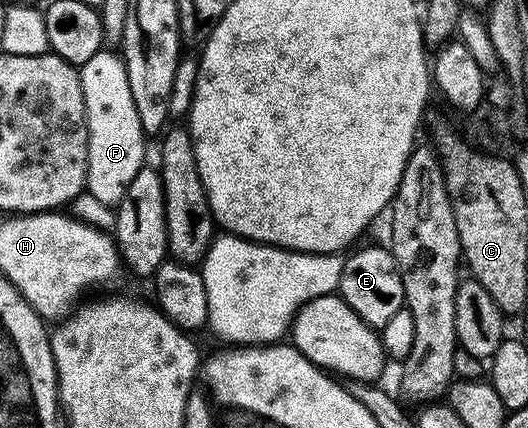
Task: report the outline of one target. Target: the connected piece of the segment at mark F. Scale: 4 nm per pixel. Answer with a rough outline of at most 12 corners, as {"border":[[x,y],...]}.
{"border":[[125,64],[79,70],[86,190],[114,206],[145,165]]}

